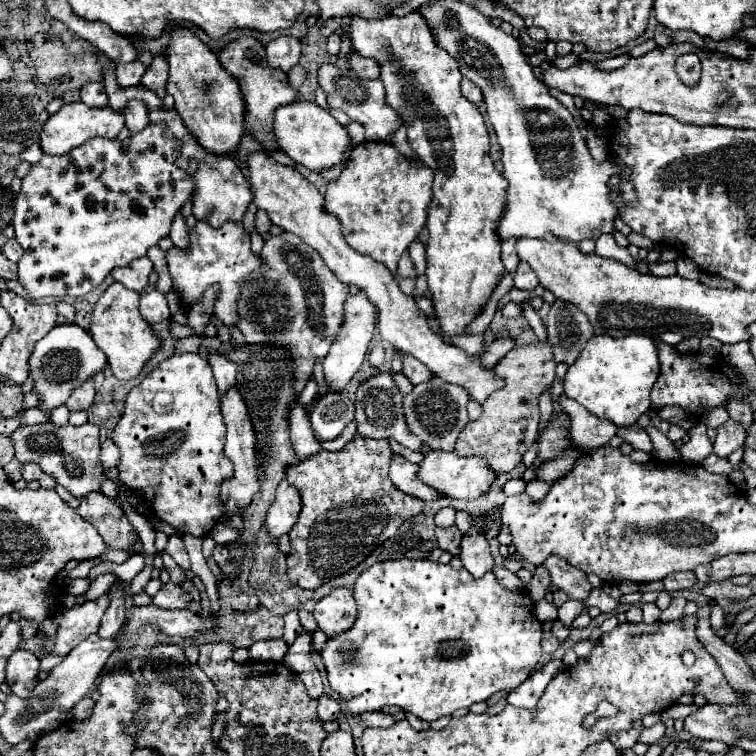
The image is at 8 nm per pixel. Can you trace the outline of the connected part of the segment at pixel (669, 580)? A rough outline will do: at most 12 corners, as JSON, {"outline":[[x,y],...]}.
{"outline":[[692,571],[666,575],[662,583],[668,593],[692,589],[698,583]]}

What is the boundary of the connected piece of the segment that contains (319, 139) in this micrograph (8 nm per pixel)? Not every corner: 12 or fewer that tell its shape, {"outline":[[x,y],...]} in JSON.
{"outline":[[314,101],[278,107],[282,151],[312,171],[340,163],[346,129]]}

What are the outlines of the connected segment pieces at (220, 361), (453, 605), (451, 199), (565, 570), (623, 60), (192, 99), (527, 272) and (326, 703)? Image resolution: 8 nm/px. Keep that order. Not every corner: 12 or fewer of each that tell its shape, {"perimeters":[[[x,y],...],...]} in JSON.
{"perimeters":[[[210,355],[220,395],[234,385],[236,363],[222,355]],[[428,559],[360,573],[320,651],[352,715],[422,721],[542,657],[526,591]],[[418,11],[352,15],[434,171],[426,279],[462,335],[504,271],[508,183]],[[550,555],[544,567],[552,585],[570,599],[586,599],[592,585],[584,571]],[[630,53],[610,57],[596,63],[598,69],[612,71],[624,67],[630,59]],[[184,27],[170,31],[166,93],[208,153],[246,131],[236,79]],[[528,263],[514,273],[514,287],[534,289],[536,273]],[[328,695],[318,699],[318,717],[336,721],[340,705]]]}

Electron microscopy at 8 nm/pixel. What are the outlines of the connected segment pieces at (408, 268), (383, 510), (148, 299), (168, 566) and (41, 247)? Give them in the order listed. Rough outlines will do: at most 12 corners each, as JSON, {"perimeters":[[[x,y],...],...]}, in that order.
{"perimeters":[[[408,252],[398,263],[397,273],[406,278],[416,277]],[[386,439],[288,469],[302,495],[288,577],[362,563],[424,509],[388,477]],[[166,295],[140,297],[140,315],[150,325],[168,321]],[[164,555],[164,569],[170,573],[172,583],[184,581],[184,569],[174,563],[170,555]],[[164,125],[44,155],[12,227],[30,299],[146,255],[194,193]]]}

